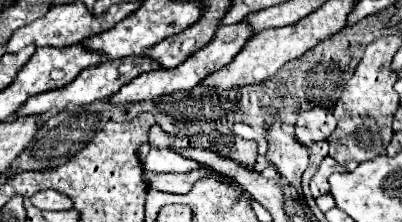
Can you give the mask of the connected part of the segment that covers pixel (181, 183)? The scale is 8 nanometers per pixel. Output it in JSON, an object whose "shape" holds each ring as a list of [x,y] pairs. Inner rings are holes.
{"shape":[[[194,170],[194,172],[188,172],[188,174],[158,174],[152,178],[150,182],[150,188],[154,190],[160,190],[160,192],[170,192],[170,194],[186,194],[192,184],[196,180],[200,180],[202,176],[212,176],[212,172],[204,172],[202,170]]]}

